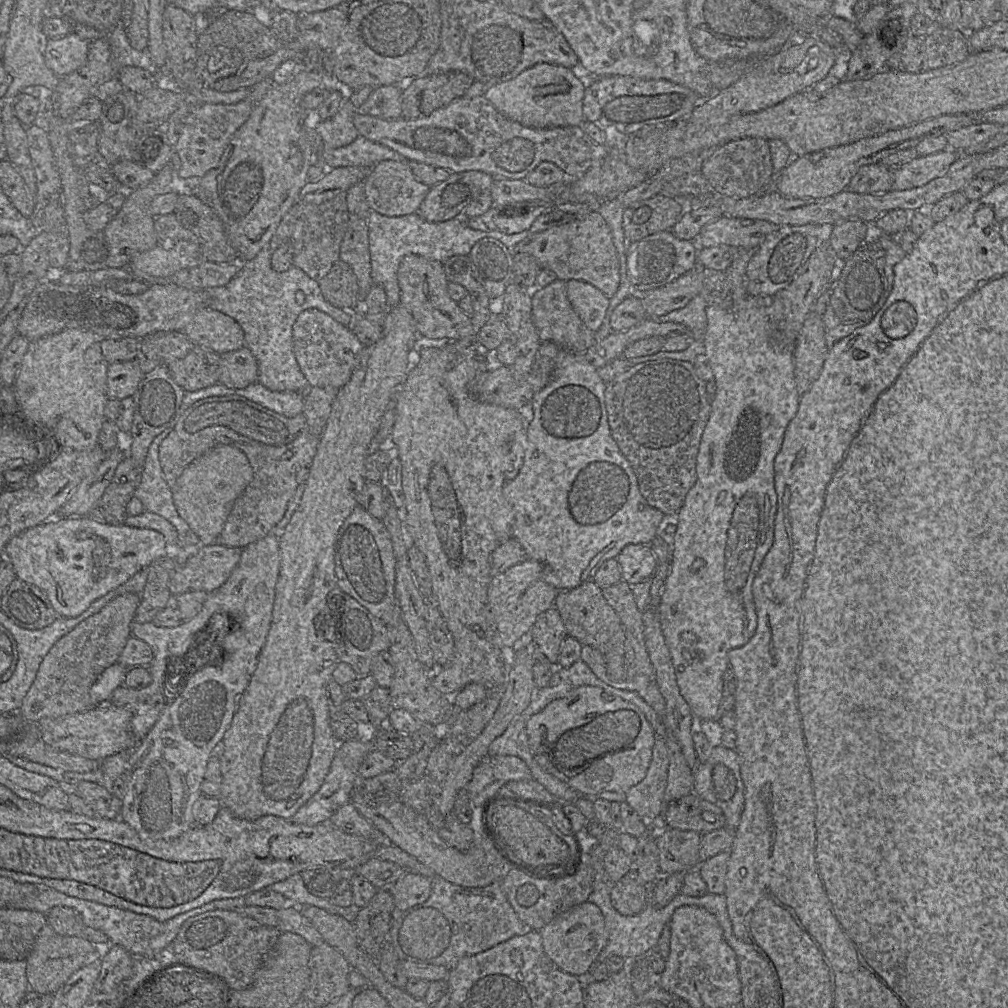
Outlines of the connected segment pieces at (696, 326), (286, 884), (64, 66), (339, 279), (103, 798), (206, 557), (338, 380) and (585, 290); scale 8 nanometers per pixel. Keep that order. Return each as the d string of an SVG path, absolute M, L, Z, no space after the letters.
M701 294L695 296L684 308L674 310L661 317L651 317L652 321L666 323L680 323L688 327L691 332L691 341L703 340L706 327L706 306L708 302Z
M296 873L266 888L282 894L290 904L297 906L311 905L314 907L317 907L315 904L318 904L326 911L333 913L333 903L328 899L318 898L310 894L300 873Z
M74 32L61 38L48 39L45 63L58 77L68 75L86 62L88 46L89 41Z
M339 259L319 282L324 299L337 308L360 309L358 280L349 264Z
M79 781L77 794L99 817L115 819L120 817L121 800L110 794L103 786L91 781Z
M218 542L202 546L183 564L176 564L169 580L173 597L190 591L211 593L221 587L237 566L243 548L228 547Z
M307 309L298 315L293 325L292 344L297 363L308 385L333 389L340 389L350 380L365 347L350 328L317 309Z
M569 280L567 298L585 326L596 332L603 323L610 299L593 285L580 281Z

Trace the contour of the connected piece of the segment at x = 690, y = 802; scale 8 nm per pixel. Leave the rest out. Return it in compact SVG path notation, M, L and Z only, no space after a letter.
M691 792L664 807L662 822L666 828L704 834L724 827L726 817L721 808Z

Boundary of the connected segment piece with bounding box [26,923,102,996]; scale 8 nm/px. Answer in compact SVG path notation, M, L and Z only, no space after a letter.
M46 923L26 959L26 976L30 990L39 996L53 995L73 973L101 958L101 950L102 948L93 945L84 937L61 936Z

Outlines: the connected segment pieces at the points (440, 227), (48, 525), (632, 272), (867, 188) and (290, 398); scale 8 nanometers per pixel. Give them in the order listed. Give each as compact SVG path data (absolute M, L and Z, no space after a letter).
M371 210L367 219L369 252L371 259L371 278L376 285L384 288L389 308L400 305L400 288L398 285L397 271L402 258L408 254L416 254L426 259L440 262L456 255L469 255L476 242L485 237L499 240L510 250L524 240L529 230L515 234L504 234L494 230L484 232L472 229L467 225L464 217L456 217L443 222L429 222L419 213L404 216L384 216Z
M55 516L13 537L6 545L4 556L13 565L16 578L40 588L60 617L76 617L92 602L128 581L141 569L169 554L164 536L148 528L126 524L113 525L96 521L90 516Z
M671 230L658 232L644 239L629 243L627 274L635 294L663 287L694 268L700 247L693 241L677 238Z
M880 163L864 165L850 180L846 190L859 194L891 191L893 170Z
M258 381L243 389L235 389L235 394L289 418L297 416L304 409L304 395L296 392L271 391Z

